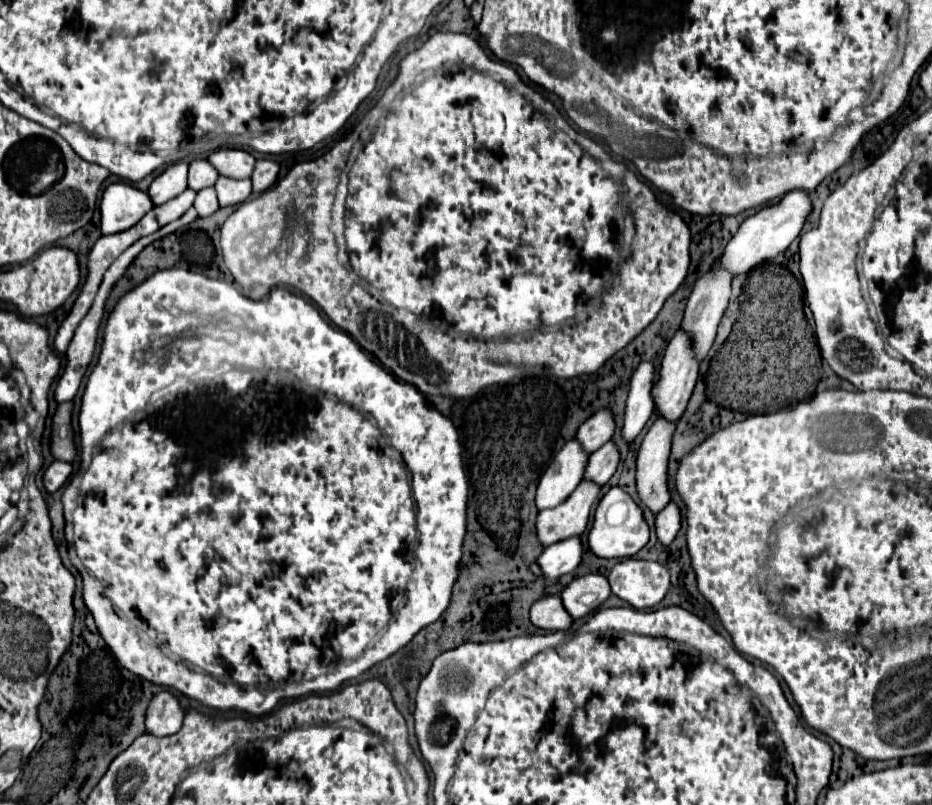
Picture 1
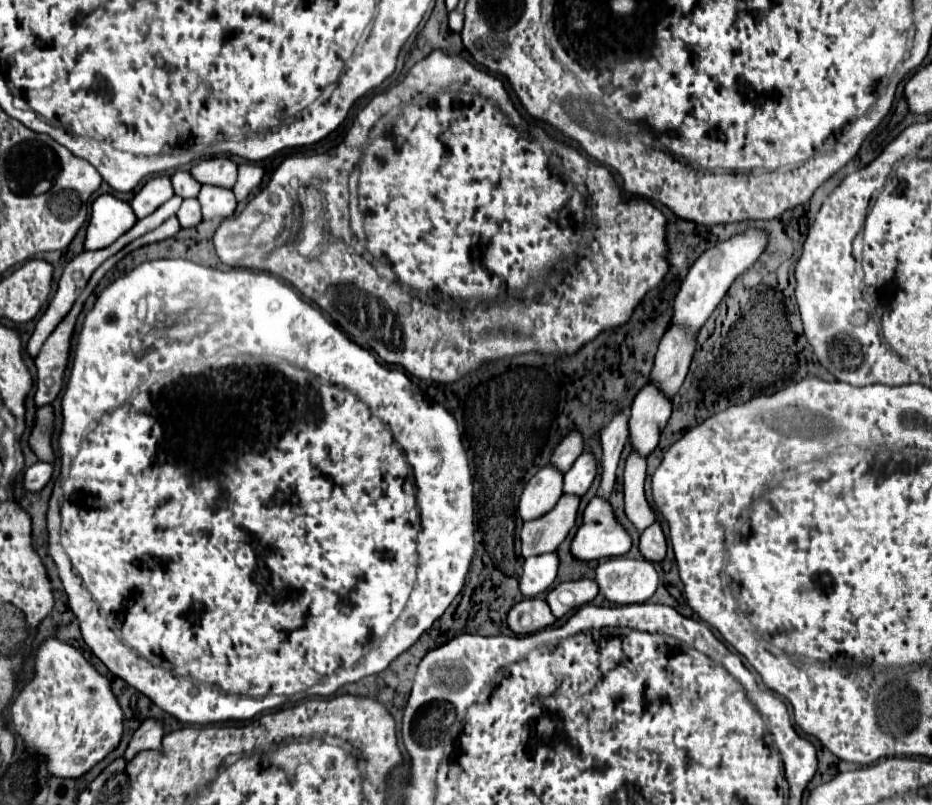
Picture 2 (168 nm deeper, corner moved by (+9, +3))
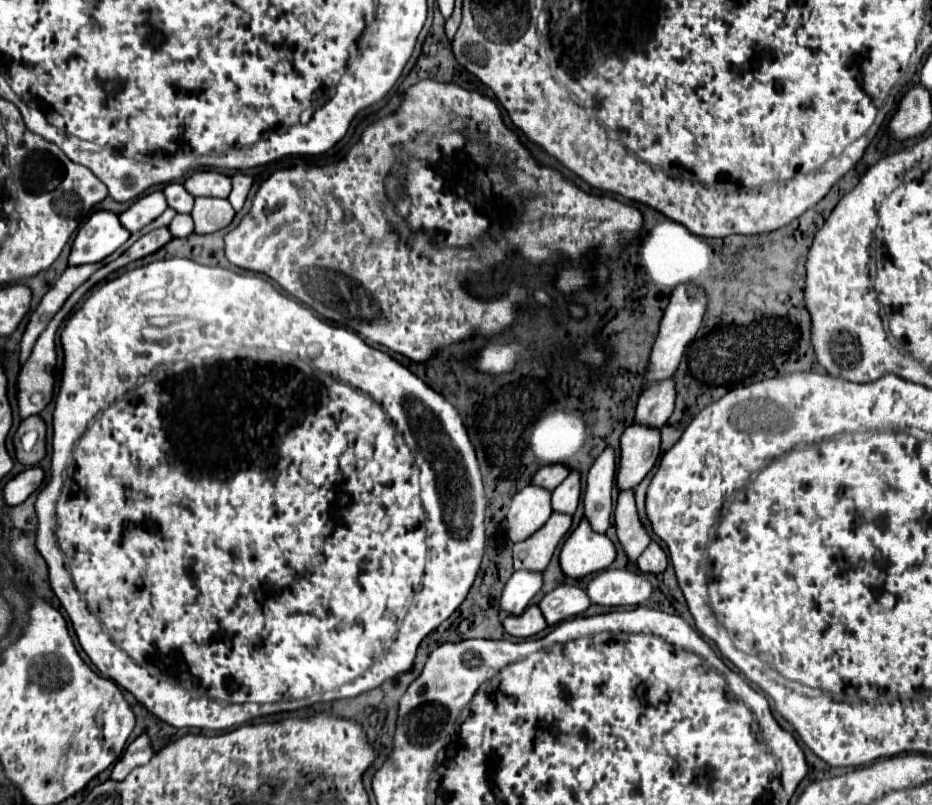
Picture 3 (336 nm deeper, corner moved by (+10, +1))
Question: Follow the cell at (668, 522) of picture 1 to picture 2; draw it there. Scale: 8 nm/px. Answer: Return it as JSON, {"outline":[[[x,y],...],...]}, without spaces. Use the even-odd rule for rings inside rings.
{"outline":[[[653,523],[651,527],[647,527],[647,529],[641,533],[639,551],[641,551],[641,555],[643,555],[647,561],[653,561],[653,563],[661,563],[661,561],[665,559],[667,541],[665,541],[665,535],[663,535],[659,523]]]}

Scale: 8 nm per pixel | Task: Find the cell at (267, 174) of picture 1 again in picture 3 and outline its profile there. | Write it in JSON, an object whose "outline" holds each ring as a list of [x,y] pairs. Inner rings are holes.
{"outline":[[[236,173],[236,175],[232,177],[232,193],[230,193],[228,201],[232,203],[232,207],[234,207],[236,211],[242,209],[246,197],[248,197],[250,187],[252,187],[252,177],[250,177],[250,175],[246,175],[246,173]]]}

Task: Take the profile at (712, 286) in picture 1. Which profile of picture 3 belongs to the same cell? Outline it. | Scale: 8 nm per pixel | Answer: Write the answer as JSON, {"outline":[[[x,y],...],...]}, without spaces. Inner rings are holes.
{"outline":[[[674,375],[668,379],[660,379],[658,383],[652,381],[638,399],[634,421],[660,429],[674,411],[674,397],[676,397]]]}

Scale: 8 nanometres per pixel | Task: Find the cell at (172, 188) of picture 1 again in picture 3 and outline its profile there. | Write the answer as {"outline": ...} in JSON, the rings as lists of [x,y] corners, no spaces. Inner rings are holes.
{"outline":[[[154,191],[148,193],[144,197],[140,197],[130,209],[126,209],[120,215],[120,223],[130,231],[136,233],[138,229],[142,229],[144,225],[148,225],[152,219],[156,219],[158,215],[164,213],[164,209],[168,207],[166,197],[162,191]]]}

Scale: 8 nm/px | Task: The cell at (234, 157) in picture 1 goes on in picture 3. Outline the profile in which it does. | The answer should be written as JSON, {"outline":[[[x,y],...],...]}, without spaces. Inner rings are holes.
{"outline":[[[196,171],[184,181],[184,187],[194,195],[194,197],[228,197],[232,191],[232,181],[220,171]]]}

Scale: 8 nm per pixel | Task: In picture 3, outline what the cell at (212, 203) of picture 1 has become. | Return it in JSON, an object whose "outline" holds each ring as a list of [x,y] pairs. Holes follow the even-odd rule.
{"outline":[[[178,213],[168,225],[172,237],[188,237],[194,231],[194,221],[188,213]]]}

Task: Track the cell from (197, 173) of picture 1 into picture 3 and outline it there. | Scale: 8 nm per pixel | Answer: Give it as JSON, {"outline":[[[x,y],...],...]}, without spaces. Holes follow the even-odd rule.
{"outline":[[[168,183],[164,187],[164,195],[168,201],[168,207],[176,209],[176,213],[190,213],[194,205],[194,197],[184,189],[182,183]]]}

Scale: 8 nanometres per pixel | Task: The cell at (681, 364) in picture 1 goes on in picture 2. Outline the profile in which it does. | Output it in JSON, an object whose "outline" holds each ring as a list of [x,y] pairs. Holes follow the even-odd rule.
{"outline":[[[645,385],[631,405],[629,443],[635,453],[647,457],[659,445],[659,435],[671,417],[671,401],[653,385]]]}

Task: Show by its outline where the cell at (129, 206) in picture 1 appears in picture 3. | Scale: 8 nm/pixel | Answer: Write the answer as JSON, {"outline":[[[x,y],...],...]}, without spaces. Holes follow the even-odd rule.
{"outline":[[[104,209],[94,211],[88,223],[78,229],[70,251],[70,265],[98,263],[124,245],[128,237],[130,233],[122,227],[118,215]]]}

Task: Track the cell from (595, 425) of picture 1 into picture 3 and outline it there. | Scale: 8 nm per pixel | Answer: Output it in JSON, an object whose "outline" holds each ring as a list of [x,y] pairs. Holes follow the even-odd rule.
{"outline":[[[554,463],[554,465],[546,465],[546,467],[540,467],[538,473],[534,475],[532,483],[534,485],[540,485],[540,487],[546,487],[546,489],[556,489],[566,477],[568,477],[570,469],[564,465],[564,463]]]}

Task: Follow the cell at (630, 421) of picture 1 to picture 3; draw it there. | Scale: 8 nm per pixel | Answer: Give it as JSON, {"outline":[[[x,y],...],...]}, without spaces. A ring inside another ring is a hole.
{"outline":[[[608,445],[594,461],[584,493],[584,515],[594,531],[606,533],[612,515],[612,487],[616,479],[616,455]]]}

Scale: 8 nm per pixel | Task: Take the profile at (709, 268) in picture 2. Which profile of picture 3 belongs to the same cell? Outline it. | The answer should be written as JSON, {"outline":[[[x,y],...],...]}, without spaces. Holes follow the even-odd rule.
{"outline":[[[682,283],[682,285],[678,285],[674,289],[674,293],[670,297],[670,305],[666,307],[664,317],[660,321],[660,333],[658,333],[656,343],[652,347],[652,355],[650,355],[650,365],[648,365],[648,371],[646,371],[644,387],[650,381],[670,377],[678,369],[678,363],[680,363],[680,359],[684,355],[684,349],[692,343],[692,339],[696,337],[696,333],[698,333],[698,329],[702,325],[702,317],[706,313],[706,305],[708,305],[708,295],[706,295],[704,287],[694,285],[694,283]]]}

